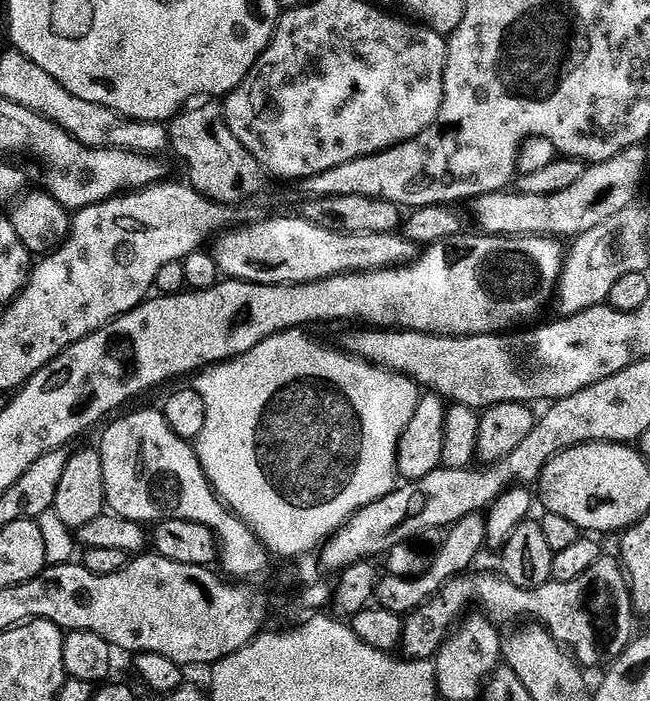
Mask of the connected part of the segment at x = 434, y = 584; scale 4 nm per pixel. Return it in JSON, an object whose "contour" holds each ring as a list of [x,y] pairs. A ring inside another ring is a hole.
{"contour":[[[477,514],[462,518],[462,522],[453,524],[447,529],[444,545],[440,549],[435,549],[431,557],[428,569],[420,576],[393,576],[384,574],[376,581],[375,603],[382,610],[390,610],[390,614],[398,614],[402,618],[407,617],[409,612],[418,610],[428,601],[433,600],[451,580],[457,576],[463,576],[469,571],[468,568],[476,560],[476,555],[480,551],[485,551],[486,526],[484,516]]]}

